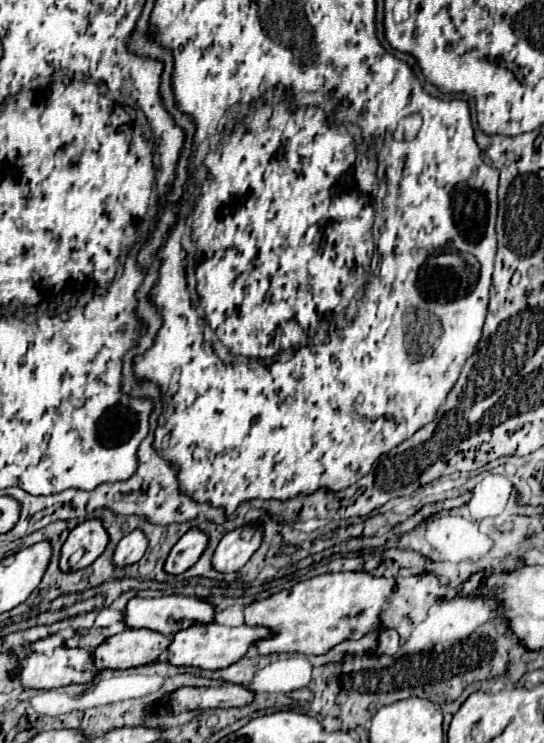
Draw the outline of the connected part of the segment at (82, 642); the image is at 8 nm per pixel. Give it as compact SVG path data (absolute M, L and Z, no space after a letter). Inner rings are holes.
M85 630L85 632L77 632L75 636L71 636L65 644L69 648L85 648L85 650L93 650L95 646L103 644L107 638L103 634L97 634L97 632L91 632L91 630Z

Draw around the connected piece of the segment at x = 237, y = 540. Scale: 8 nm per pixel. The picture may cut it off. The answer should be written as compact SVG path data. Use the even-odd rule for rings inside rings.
M247 524L245 528L237 528L233 532L227 532L221 538L211 558L211 566L217 572L237 572L247 564L247 560L259 548L261 536L263 536L263 530L251 524Z

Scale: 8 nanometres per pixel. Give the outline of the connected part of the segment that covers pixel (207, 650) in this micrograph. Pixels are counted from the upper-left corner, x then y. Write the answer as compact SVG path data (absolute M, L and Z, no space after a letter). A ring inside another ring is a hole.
M217 622L211 624L193 624L187 630L181 630L175 634L173 644L167 648L167 652L171 654L171 664L175 666L195 666L195 668L203 668L203 670L223 670L235 662L239 662L239 658L243 658L249 650L249 646L253 646L259 640L271 638L273 632L263 628L263 626L239 626L239 628L229 628L229 626L221 626Z

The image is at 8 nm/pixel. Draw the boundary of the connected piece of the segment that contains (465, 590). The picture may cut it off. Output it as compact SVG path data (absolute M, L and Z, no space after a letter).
M477 572L477 574L473 574L463 586L461 586L461 592L459 594L463 594L463 596L471 596L473 592L477 592L477 588L479 588L479 580L483 578L483 572Z

